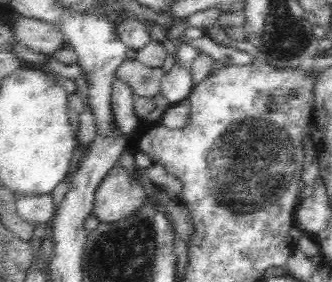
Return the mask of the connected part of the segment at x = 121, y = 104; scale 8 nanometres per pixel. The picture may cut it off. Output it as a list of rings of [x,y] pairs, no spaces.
[[[114,79],[112,84],[111,109],[115,115],[117,129],[121,129],[125,136],[137,128],[138,119],[134,111],[135,93],[125,79]]]

